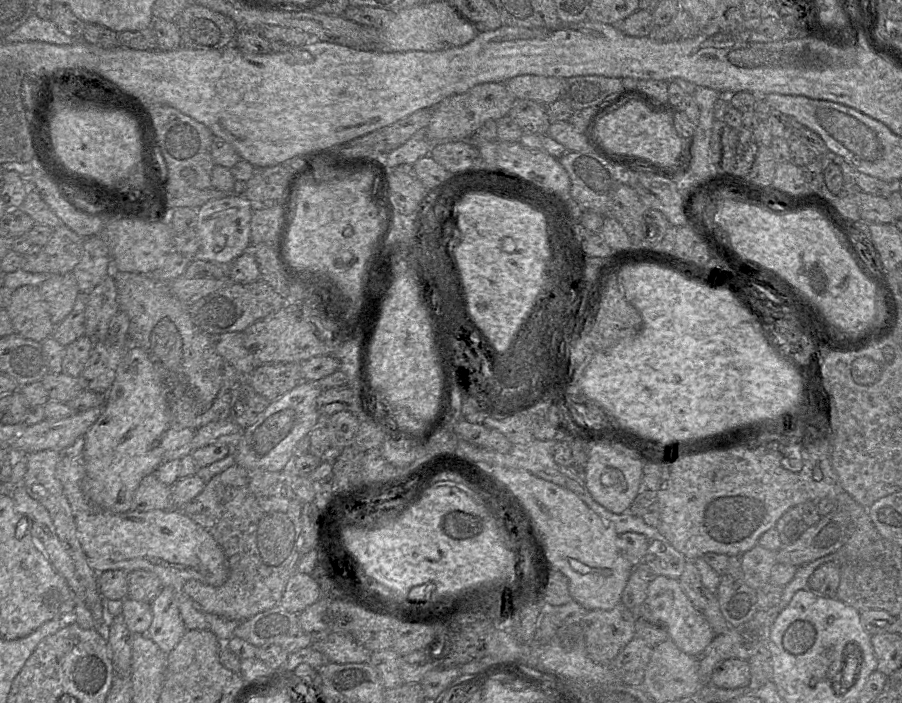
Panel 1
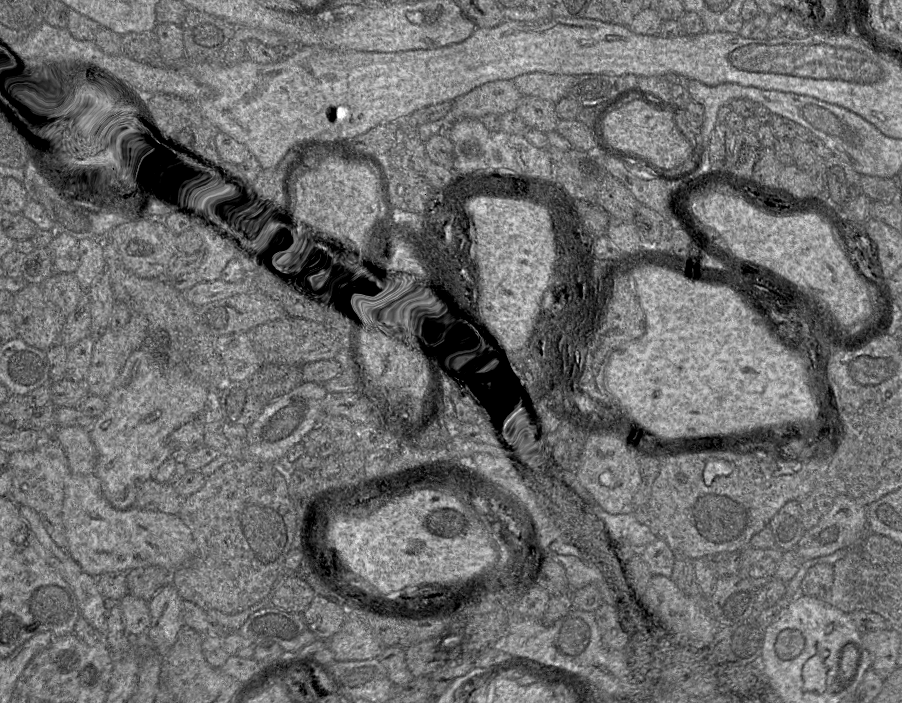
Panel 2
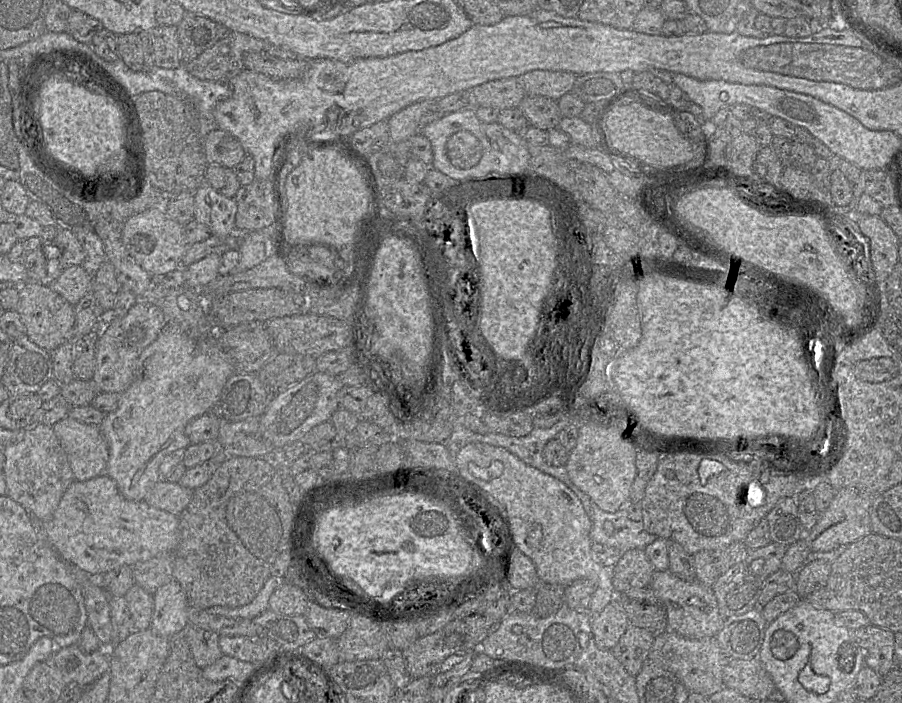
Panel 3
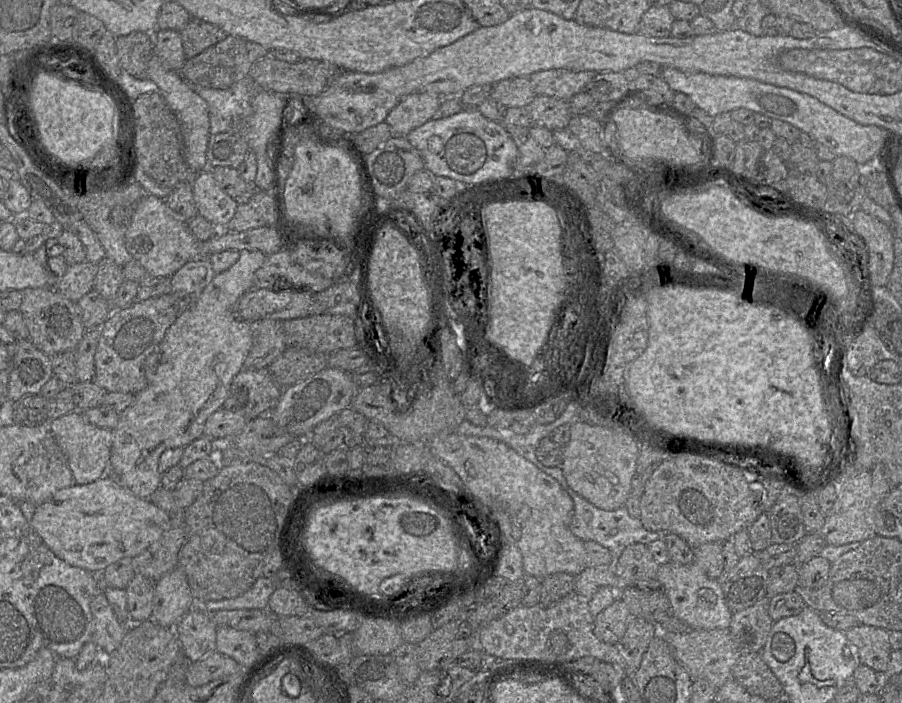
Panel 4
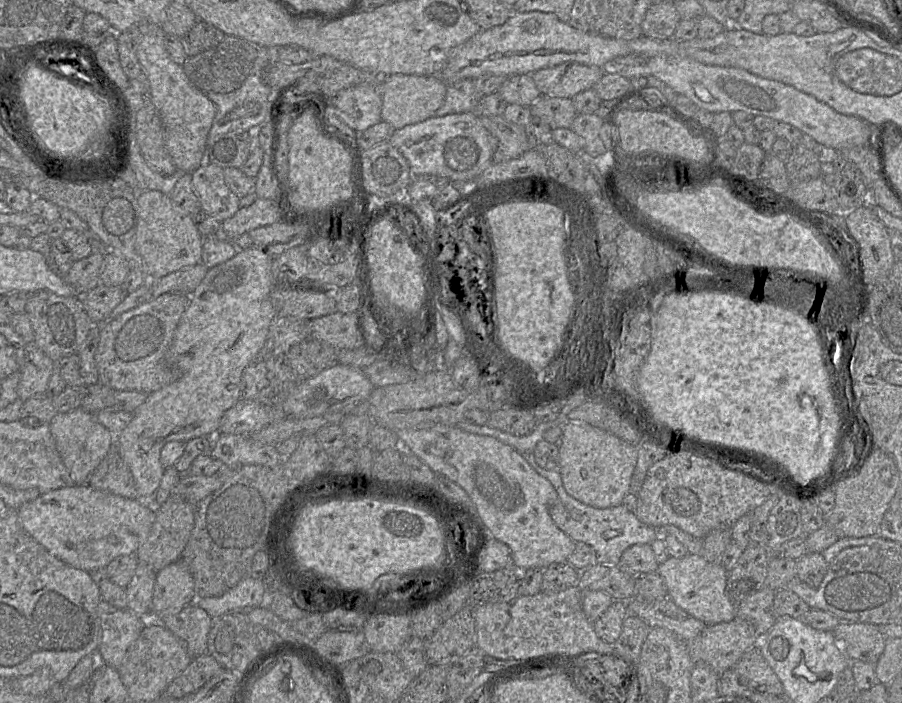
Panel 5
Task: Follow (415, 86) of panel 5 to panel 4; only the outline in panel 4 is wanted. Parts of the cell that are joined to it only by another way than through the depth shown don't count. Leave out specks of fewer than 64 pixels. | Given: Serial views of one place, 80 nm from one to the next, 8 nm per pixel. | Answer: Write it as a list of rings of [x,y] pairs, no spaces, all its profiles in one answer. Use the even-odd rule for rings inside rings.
[[[426,93],[410,94],[391,110],[385,123],[390,126],[394,135],[406,137],[412,130],[433,118],[442,99]]]

